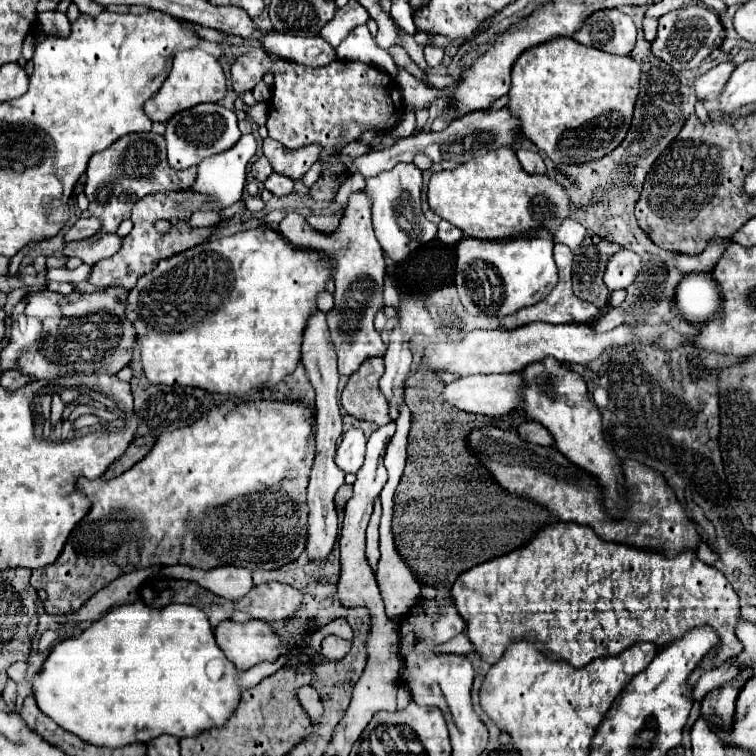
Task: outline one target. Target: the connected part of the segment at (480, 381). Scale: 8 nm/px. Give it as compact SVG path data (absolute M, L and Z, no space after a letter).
M505 373L505 375L469 375L461 377L449 385L445 385L443 399L467 413L485 415L485 417L501 417L517 407L521 407L521 389L523 389L523 373Z

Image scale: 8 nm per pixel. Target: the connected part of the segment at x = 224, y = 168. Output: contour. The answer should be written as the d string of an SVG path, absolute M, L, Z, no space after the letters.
M253 134L241 135L241 139L227 151L221 151L213 157L207 157L201 161L201 165L197 167L199 169L199 175L197 175L197 181L191 189L199 191L199 193L205 193L205 195L211 195L211 197L217 197L215 201L207 203L203 207L203 211L213 211L213 207L231 207L235 201L241 199L243 195L243 187L245 187L245 177L247 177L247 163L253 159L257 151L257 141Z

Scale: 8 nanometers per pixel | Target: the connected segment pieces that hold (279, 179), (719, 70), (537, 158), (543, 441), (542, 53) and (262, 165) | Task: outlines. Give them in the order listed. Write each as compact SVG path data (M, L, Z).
M273 173L267 181L265 181L265 189L269 189L273 195L289 195L293 191L293 179L281 175L281 173Z
M725 61L725 63L719 63L717 67L709 69L705 75L701 75L701 77L695 81L697 97L703 99L703 101L717 99L717 97L723 93L723 87L725 87L725 83L727 83L727 79L731 77L731 71L733 71L735 67L737 67L735 63Z
M519 149L519 151L517 151L517 157L519 157L521 167L523 167L527 173L537 173L537 175L543 175L543 173L545 173L543 157L541 157L537 151Z
M525 421L519 425L519 435L525 439L525 441L531 441L531 443L537 443L537 445L547 445L551 447L555 441L553 441L553 435L537 421Z
M553 39L549 43L543 43L543 45L537 45L535 49L529 49L525 51L513 65L513 73L511 73L511 91L509 91L509 105L507 109L511 113L515 113L519 119L521 119L521 129L523 129L523 135L533 141L539 151L543 151L551 161L555 163L587 163L591 159L601 159L603 155L609 155L615 147L619 147L619 143L625 139L627 131L629 131L629 125L633 121L633 109L635 109L635 101L637 101L637 95L639 95L639 79L641 79L641 67L639 63L633 59L633 57L621 57L621 55L609 55L605 51L599 51L595 47L587 47L587 45L581 45L577 43L575 39Z
M261 155L261 157L253 163L253 173L255 173L255 179L263 183L263 181L273 173L273 167L271 167L271 163Z

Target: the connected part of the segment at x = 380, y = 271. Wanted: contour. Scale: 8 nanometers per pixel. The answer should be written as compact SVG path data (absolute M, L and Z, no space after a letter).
M363 191L351 193L349 205L345 207L339 227L329 235L315 231L299 213L287 213L285 219L279 223L279 231L289 243L305 249L323 251L335 261L333 269L335 309L329 311L333 313L333 319L329 317L329 323L333 323L333 345L335 351L339 353L339 373L353 375L365 359L385 355L387 347L373 327L375 313L383 305L385 253L377 243L371 225L371 199L367 199Z

